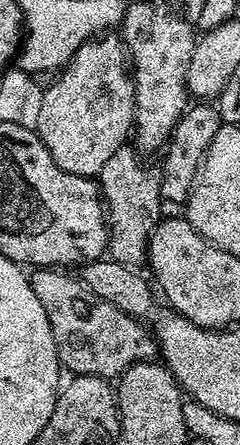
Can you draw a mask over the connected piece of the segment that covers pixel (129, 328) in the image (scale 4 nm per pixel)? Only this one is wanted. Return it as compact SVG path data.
M36 268L31 271L30 281L34 288L34 296L42 303L46 311L46 320L50 320L50 332L54 332L54 344L60 357L61 367L73 375L89 374L109 380L119 379L126 368L139 362L151 362L157 357L158 347L156 339L149 327L141 319L132 318L126 312L114 308L106 300L94 296L90 288L81 284L79 277L72 278L68 272L61 272L56 268Z

